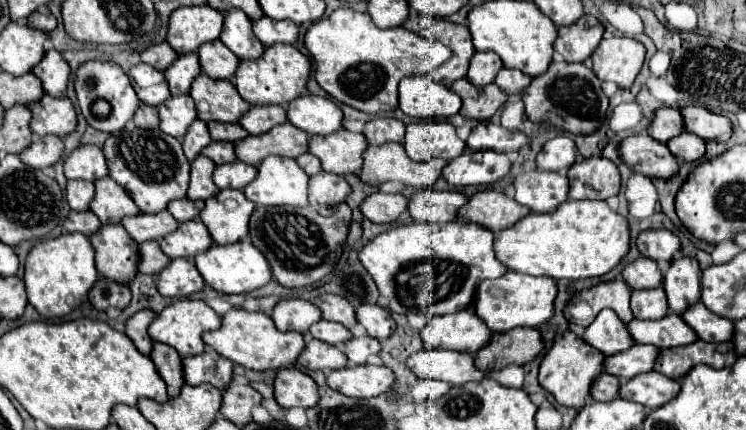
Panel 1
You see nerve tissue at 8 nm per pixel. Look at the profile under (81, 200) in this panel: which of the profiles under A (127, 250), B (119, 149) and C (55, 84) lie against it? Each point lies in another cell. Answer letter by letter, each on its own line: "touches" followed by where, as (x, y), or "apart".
A: apart
B: apart
C: apart

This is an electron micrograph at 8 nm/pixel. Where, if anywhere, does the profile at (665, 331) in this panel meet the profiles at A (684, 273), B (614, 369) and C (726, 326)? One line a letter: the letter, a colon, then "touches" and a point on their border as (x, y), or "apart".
A: touches (674, 312)
B: touches (648, 344)
C: touches (689, 326)

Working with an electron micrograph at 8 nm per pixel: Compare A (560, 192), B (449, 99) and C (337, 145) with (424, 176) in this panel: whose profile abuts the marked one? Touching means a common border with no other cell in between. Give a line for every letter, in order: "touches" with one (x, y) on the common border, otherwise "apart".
A: apart
B: apart
C: touches (362, 158)

